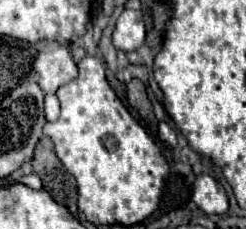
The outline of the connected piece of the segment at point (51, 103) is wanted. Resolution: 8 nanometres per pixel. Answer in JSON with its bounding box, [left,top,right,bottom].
[45,93,59,121]

